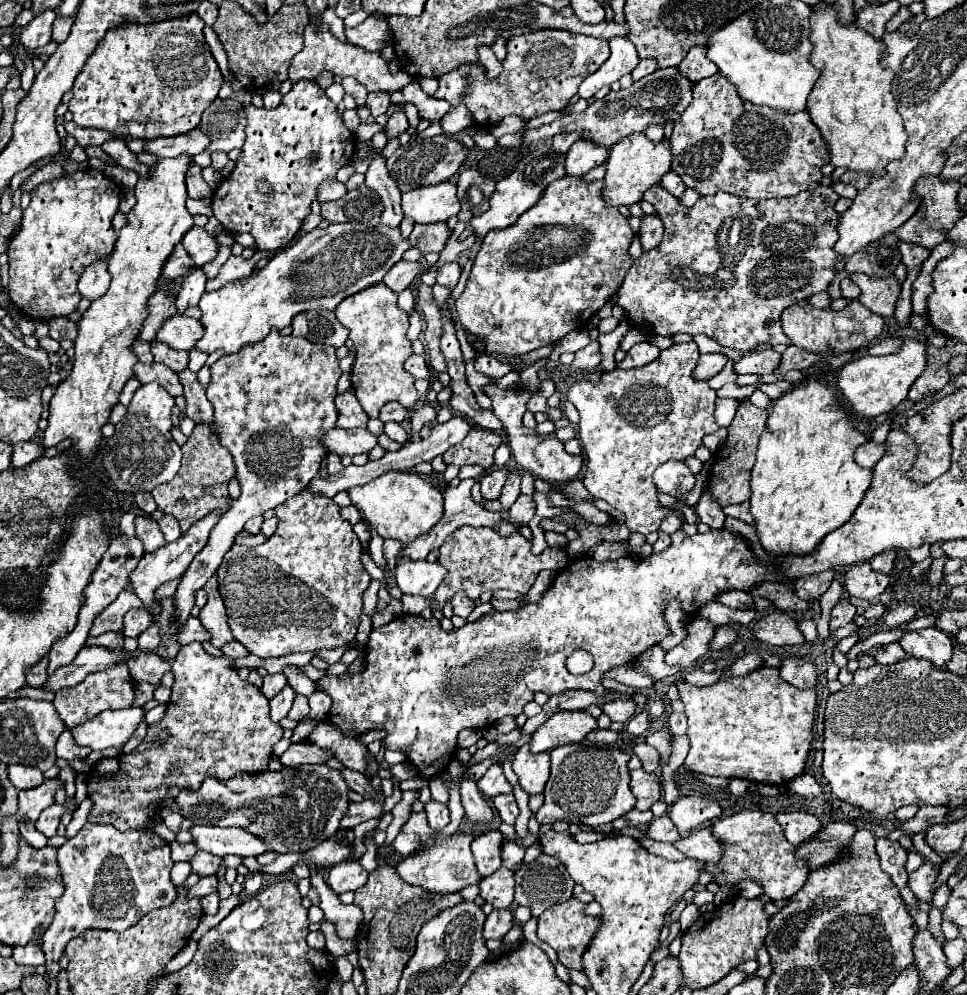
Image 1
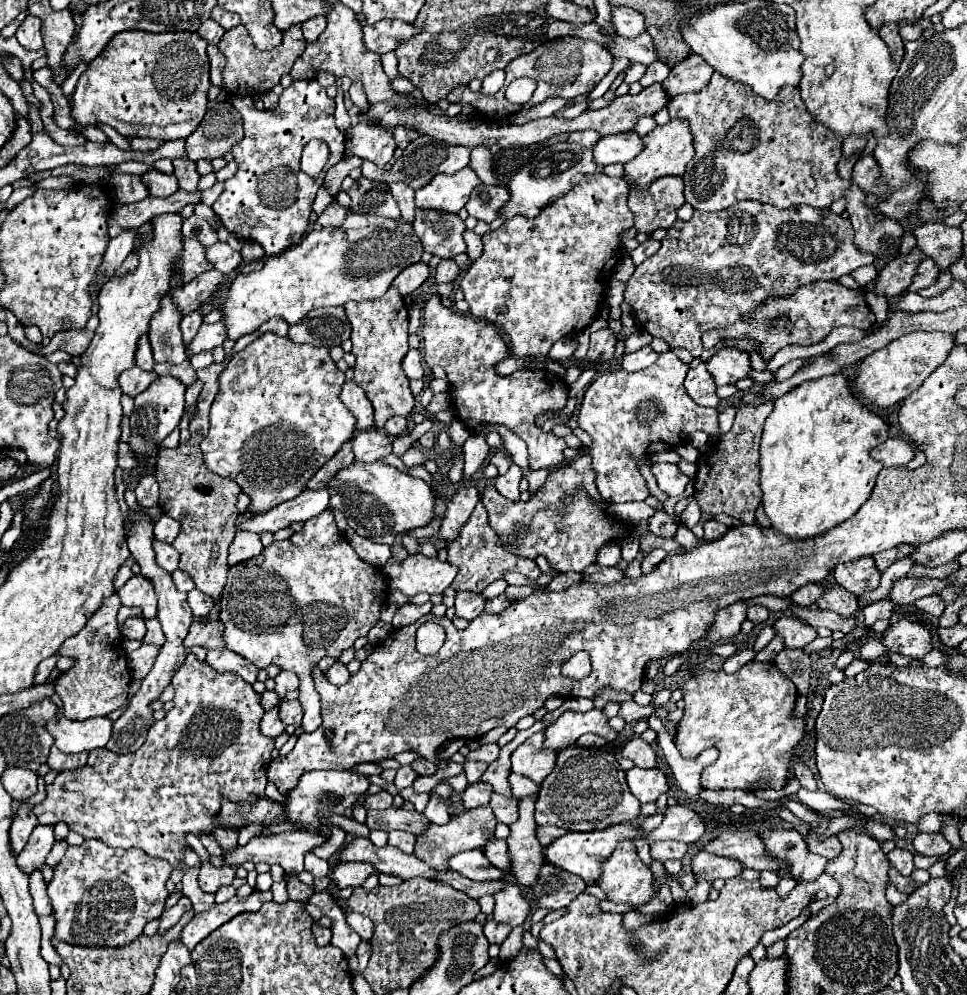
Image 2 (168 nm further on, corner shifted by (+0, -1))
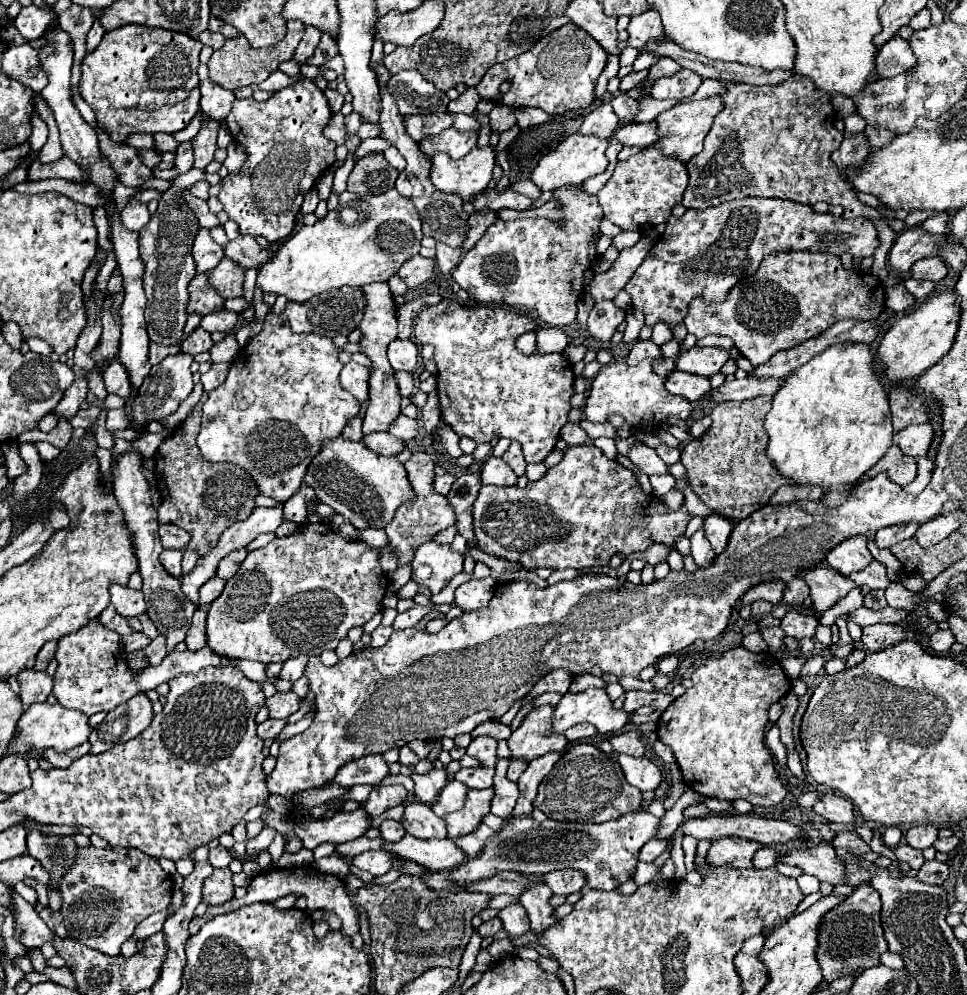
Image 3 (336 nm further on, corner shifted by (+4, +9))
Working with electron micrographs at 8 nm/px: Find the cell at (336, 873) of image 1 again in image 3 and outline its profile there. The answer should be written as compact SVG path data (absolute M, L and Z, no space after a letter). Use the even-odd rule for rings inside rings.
M380 849L380 851L364 851L352 857L352 865L364 871L370 871L372 875L384 875L386 871L390 871L390 857L388 851Z

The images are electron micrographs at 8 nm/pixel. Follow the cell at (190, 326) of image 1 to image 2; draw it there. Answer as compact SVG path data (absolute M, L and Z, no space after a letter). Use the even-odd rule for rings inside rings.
M202 323L192 347L188 347L188 351L192 353L200 353L200 351L208 351L214 349L218 345L222 345L226 341L226 327L224 323Z

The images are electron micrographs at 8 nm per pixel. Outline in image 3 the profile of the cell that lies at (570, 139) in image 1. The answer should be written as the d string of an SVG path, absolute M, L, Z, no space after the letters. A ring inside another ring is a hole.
M602 103L592 113L586 115L586 119L582 121L578 133L580 135L596 135L600 139L610 139L614 129L616 129L616 125L618 125L618 117L616 117L612 105Z

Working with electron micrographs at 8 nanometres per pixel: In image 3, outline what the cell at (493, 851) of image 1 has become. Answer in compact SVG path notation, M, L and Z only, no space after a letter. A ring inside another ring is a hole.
M404 835L404 839L398 843L384 843L384 849L398 857L416 861L432 871L454 869L456 865L460 865L466 859L464 853L460 853L460 849L456 849L456 843L452 839L422 841L412 835Z

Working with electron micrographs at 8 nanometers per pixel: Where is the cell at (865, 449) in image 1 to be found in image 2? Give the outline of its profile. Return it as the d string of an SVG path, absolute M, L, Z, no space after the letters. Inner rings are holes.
M900 437L888 439L880 447L872 449L872 457L884 463L884 467L906 465L908 461L914 459L914 453L916 453L916 447L908 439L900 439Z

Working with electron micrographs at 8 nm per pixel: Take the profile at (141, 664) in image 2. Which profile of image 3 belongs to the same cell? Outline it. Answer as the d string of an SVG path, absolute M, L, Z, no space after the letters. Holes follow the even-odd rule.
M158 635L154 641L150 641L148 647L144 647L140 651L144 653L144 657L148 659L150 665L158 665L168 655L168 651L166 651L166 637Z

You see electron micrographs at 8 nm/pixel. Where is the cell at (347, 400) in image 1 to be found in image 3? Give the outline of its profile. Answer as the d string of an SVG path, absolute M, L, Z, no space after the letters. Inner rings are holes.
M350 361L348 365L344 365L342 373L340 373L340 385L350 391L358 403L366 403L368 401L368 369Z

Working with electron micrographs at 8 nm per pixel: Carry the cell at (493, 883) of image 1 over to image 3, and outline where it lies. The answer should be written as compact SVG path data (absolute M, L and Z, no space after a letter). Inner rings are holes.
M512 903L504 909L500 909L498 917L502 919L504 923L504 929L508 931L510 937L518 937L522 933L526 933L530 929L528 925L528 915L524 913L524 907L520 903Z

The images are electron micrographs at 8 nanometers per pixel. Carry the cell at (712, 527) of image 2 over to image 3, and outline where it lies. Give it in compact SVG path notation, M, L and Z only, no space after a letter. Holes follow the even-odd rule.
M708 515L704 521L704 533L716 553L724 551L730 531L732 531L732 523L722 515Z

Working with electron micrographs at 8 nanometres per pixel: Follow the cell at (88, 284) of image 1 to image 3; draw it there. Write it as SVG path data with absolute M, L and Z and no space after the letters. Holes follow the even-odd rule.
M130 201L120 211L120 219L122 219L124 229L128 229L128 231L140 231L150 221L150 213L148 213L148 209L146 209L144 203Z

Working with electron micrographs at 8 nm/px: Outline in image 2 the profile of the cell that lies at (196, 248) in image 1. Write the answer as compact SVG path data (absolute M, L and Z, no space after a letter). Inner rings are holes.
M216 243L212 247L206 247L206 255L208 255L208 261L214 263L214 269L218 269L218 271L222 271L226 275L236 271L238 265L242 263L240 251L234 251L226 243Z

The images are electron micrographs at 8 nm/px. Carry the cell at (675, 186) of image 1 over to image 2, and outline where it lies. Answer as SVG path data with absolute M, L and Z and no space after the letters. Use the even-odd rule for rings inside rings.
M682 177L656 179L648 189L630 187L628 207L634 213L638 233L652 235L656 229L668 229L676 221L676 211L684 205Z

